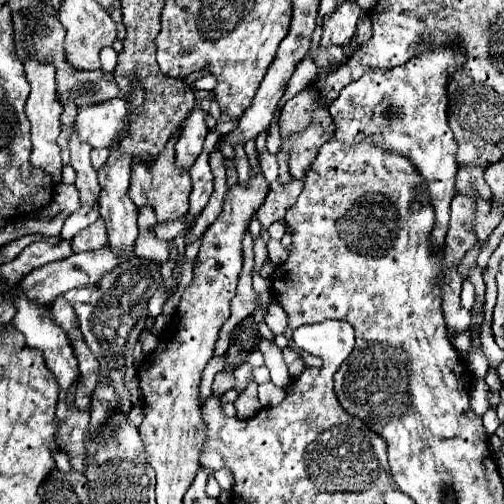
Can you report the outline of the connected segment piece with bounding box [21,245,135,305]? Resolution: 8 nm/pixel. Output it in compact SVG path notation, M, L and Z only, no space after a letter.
M135 245L127 247L127 251L121 251L121 255L115 255L115 251L111 251L111 247L103 247L99 251L89 251L89 253L75 253L63 261L57 261L57 263L49 263L49 265L43 265L39 269L33 269L23 281L21 281L21 287L23 287L23 293L35 301L35 303L51 303L57 295L63 295L67 293L69 289L75 289L75 287L83 287L83 285L95 285L99 283L99 279L103 275L107 275L109 271L113 271L113 267L117 267L119 263L127 261L129 257L133 257L135 253Z

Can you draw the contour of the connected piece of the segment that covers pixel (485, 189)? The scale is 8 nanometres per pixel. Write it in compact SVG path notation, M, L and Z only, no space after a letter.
M459 167L455 179L455 195L467 195L471 199L491 199L489 185L483 179L487 167Z

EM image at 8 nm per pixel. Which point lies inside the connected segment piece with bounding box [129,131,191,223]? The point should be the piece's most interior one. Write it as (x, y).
(160, 184)

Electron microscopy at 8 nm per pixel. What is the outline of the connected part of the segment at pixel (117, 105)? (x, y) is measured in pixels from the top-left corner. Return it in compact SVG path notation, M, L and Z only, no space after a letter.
M111 99L107 103L95 103L95 107L79 107L79 115L75 119L75 127L81 141L87 141L91 147L111 147L117 139L119 129L123 127L123 117L127 115L125 99Z

